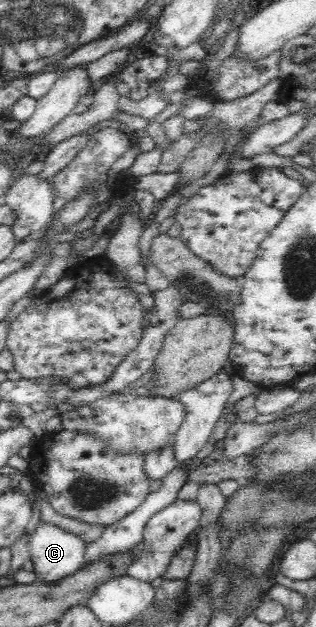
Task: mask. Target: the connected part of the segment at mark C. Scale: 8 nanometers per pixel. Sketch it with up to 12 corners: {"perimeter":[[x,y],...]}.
{"perimeter":[[41,520],[30,534],[33,571],[56,582],[85,564],[86,540]]}

